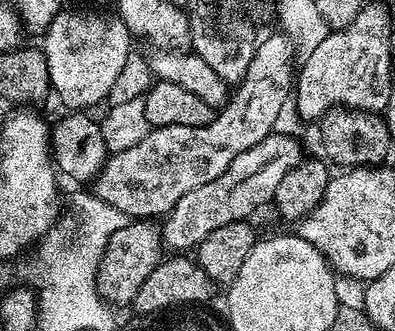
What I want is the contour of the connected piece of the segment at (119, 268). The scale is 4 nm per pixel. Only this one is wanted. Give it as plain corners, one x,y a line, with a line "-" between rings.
132,220
128,225
118,228
104,249
102,264
98,272
98,292
105,302
113,308
128,306
138,296
138,288
146,281
146,276
154,272
156,265
165,257
166,247
162,230
152,220

